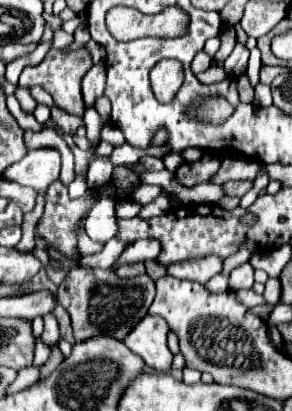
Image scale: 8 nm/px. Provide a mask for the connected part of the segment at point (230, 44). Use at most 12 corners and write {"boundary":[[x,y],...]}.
{"boundary":[[223,23],[219,29],[221,47],[215,61],[221,65],[235,47],[233,25]]}

